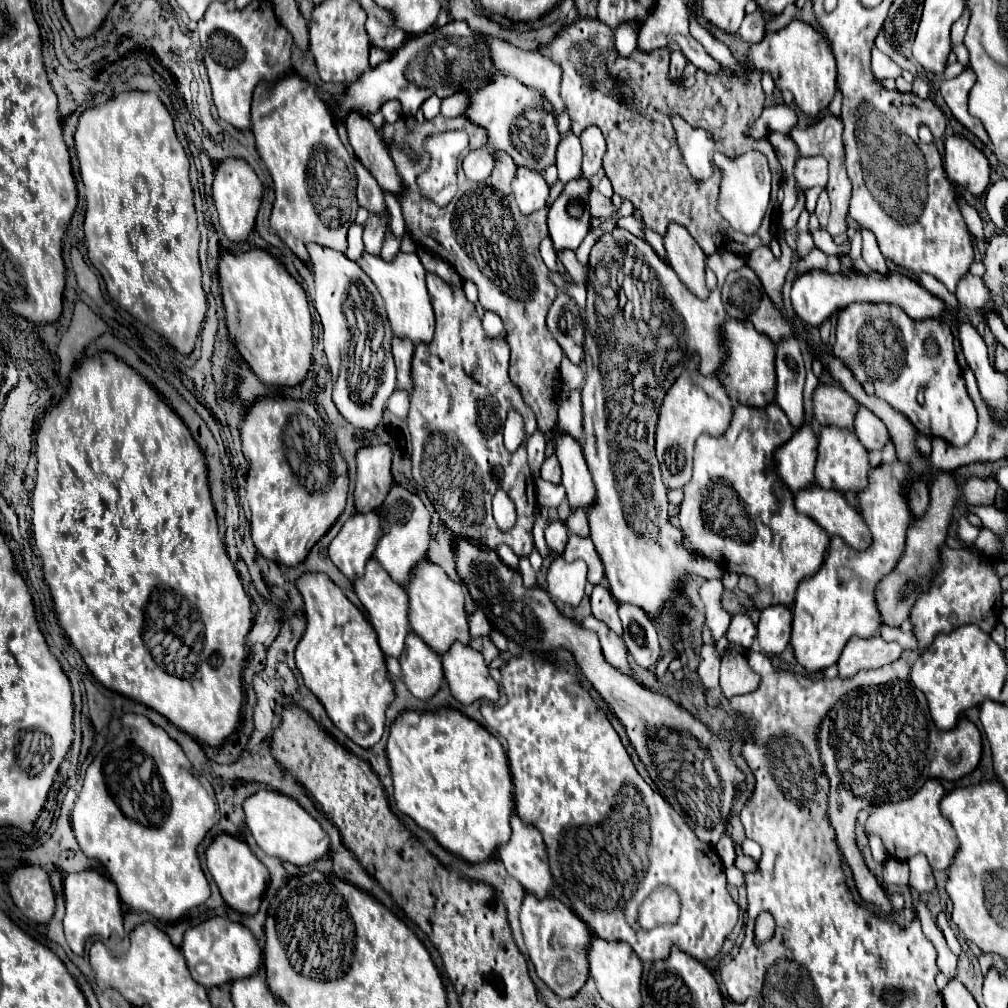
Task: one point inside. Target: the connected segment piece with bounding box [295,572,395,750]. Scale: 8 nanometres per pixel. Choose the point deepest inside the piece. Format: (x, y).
(339, 657)

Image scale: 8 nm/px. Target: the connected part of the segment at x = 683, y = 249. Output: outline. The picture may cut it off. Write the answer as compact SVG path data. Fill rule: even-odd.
M669 224L665 234L665 250L671 268L679 274L683 284L687 284L695 296L707 298L709 288L705 284L705 252L687 232L687 228Z

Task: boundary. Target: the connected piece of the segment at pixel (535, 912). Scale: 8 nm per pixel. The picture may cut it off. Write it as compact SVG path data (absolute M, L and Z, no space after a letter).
M527 894L521 904L521 928L537 976L555 992L557 998L573 998L589 978L587 948L591 932L587 924L559 900L547 898L545 902L539 902L533 894Z

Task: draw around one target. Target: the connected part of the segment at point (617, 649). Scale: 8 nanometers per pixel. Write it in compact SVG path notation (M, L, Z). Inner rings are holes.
M585 616L579 624L599 636L601 650L603 650L603 656L605 656L607 662L615 664L615 668L619 668L621 672L627 672L629 676L633 676L633 672L629 668L629 662L627 662L627 648L623 644L621 636L611 632L611 628L607 628L607 624L597 620L595 616Z

